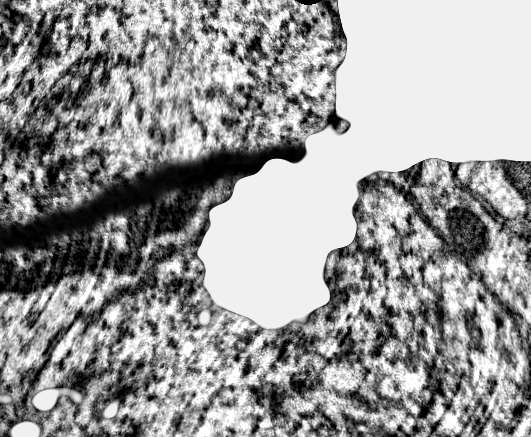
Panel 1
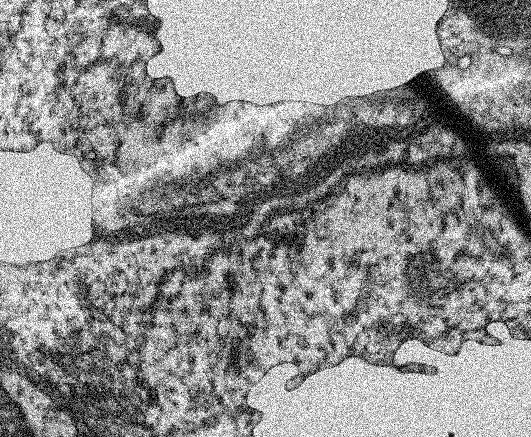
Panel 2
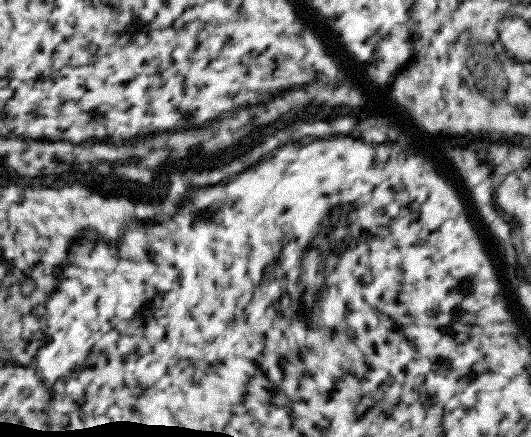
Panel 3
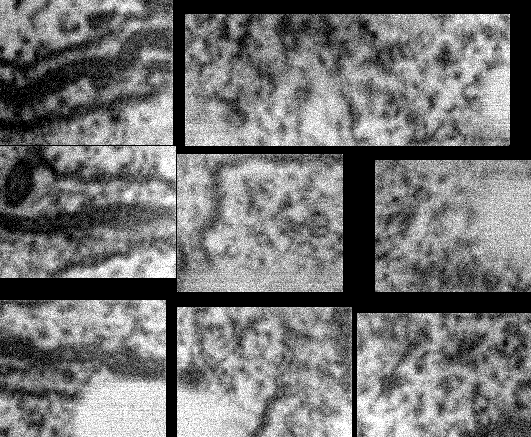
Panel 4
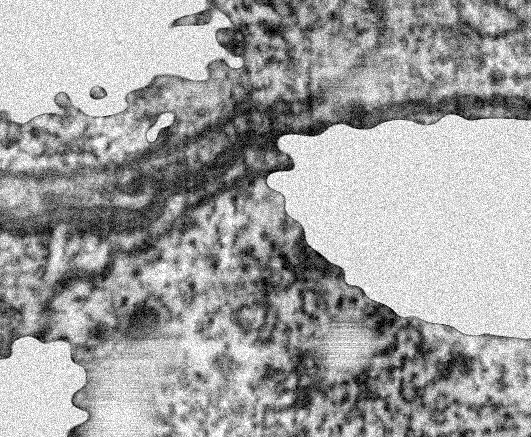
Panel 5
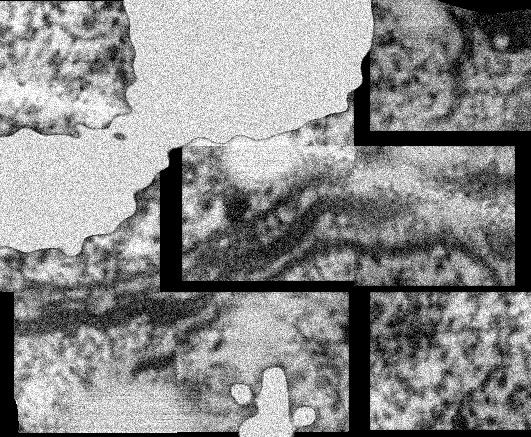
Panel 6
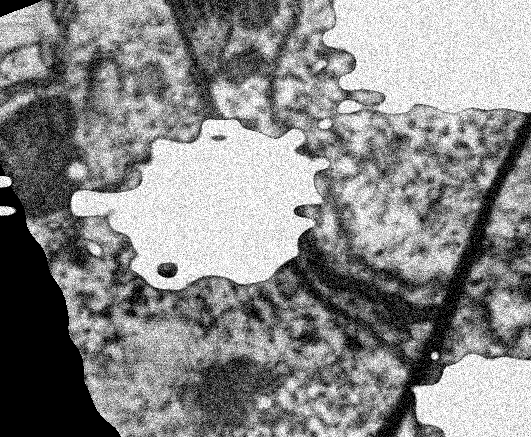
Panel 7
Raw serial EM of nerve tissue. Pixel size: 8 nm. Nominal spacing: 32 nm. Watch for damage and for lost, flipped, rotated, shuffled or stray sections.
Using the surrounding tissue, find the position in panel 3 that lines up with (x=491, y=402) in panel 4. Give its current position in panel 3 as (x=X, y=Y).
(x=348, y=270)

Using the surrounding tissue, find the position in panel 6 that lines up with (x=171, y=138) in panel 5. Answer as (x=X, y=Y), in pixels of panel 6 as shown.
(x=243, y=212)

